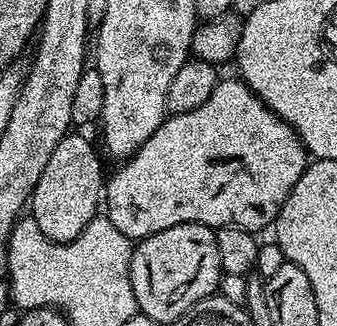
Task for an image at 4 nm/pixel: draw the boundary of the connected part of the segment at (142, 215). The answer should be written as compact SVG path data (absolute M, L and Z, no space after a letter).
M240 78L233 79L219 79L218 85L212 90L212 94L209 96L208 102L204 102L204 106L196 106L196 110L188 110L188 114L167 115L166 119L162 121L162 125L156 130L156 134L152 134L152 138L148 138L148 142L144 142L144 146L140 146L140 150L136 150L133 156L123 163L126 165L116 169L111 176L109 173L104 184L104 214L112 222L112 226L116 226L116 230L120 230L120 234L127 236L130 241L137 242L145 236L151 236L160 230L168 230L172 226L181 224L207 224L215 230L243 228L245 232L258 234L261 233L261 228L269 229L278 219L278 211L284 206L292 186L296 186L300 174L304 174L308 163L308 153L292 125L281 120Z

